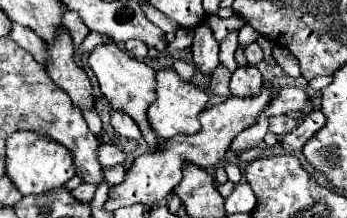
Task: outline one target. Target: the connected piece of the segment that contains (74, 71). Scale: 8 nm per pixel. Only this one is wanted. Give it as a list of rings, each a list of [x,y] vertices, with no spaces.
[[[63,29],[49,49],[49,65],[45,67],[49,77],[73,99],[79,109],[93,109],[95,97],[91,95],[91,81],[83,69],[73,61],[73,41],[69,31]]]

